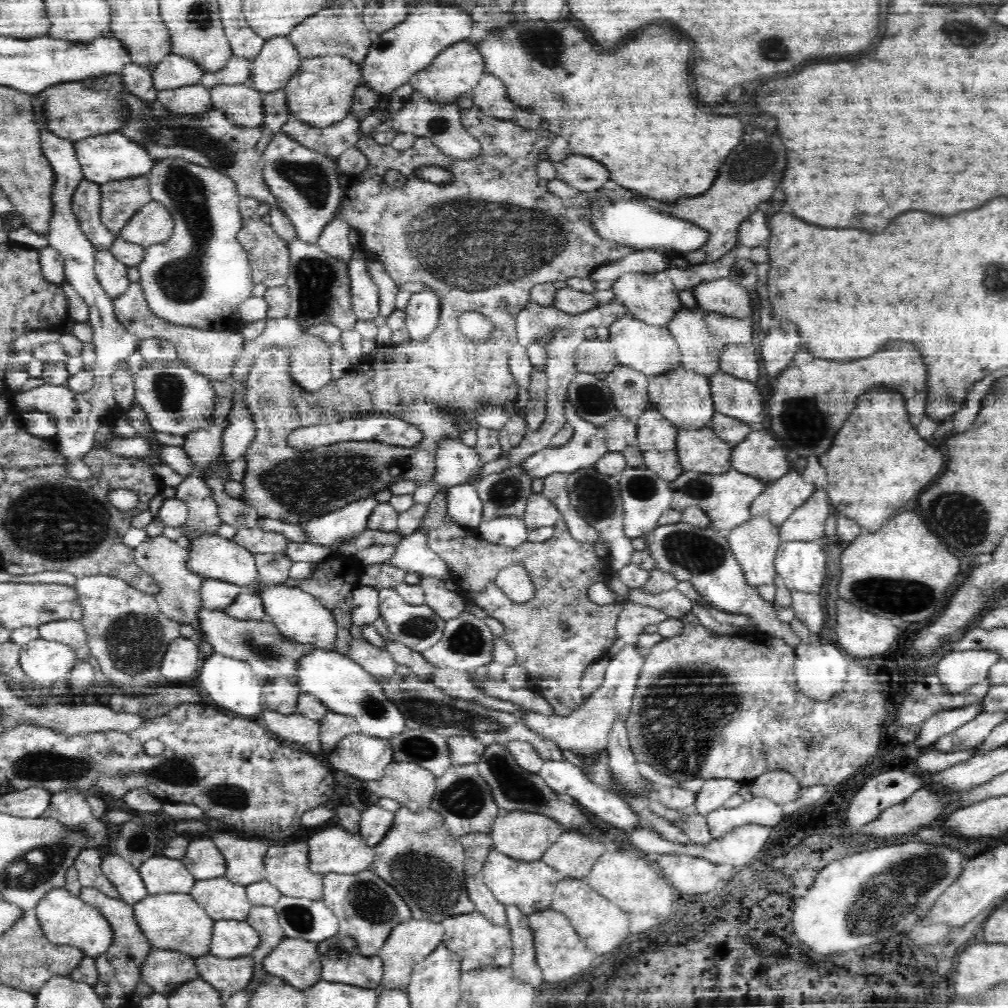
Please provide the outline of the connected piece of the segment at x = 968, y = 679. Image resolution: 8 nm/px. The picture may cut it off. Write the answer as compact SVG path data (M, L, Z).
M964 650L944 656L934 670L940 681L951 694L960 694L973 684L988 679L993 664L1001 660L1001 655L990 650Z

